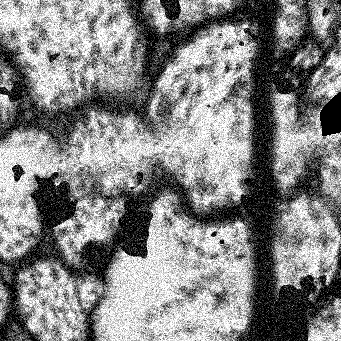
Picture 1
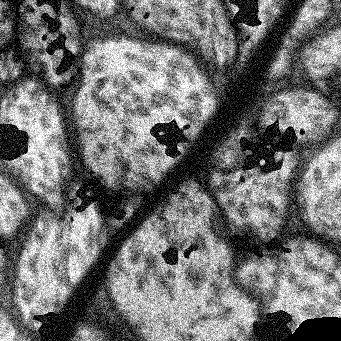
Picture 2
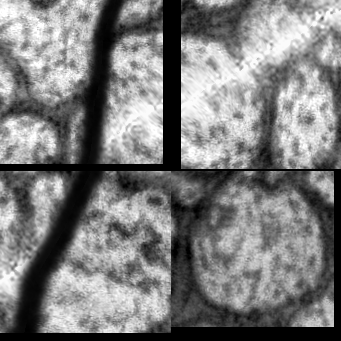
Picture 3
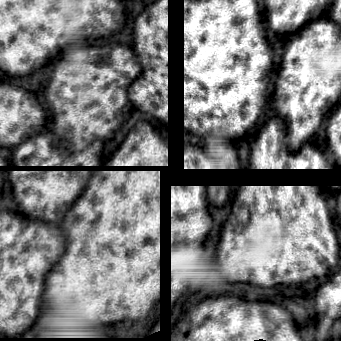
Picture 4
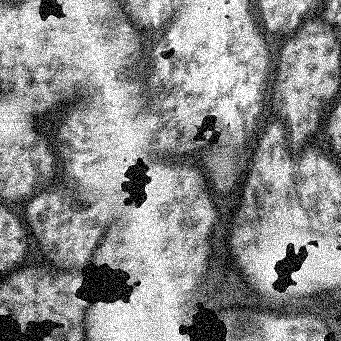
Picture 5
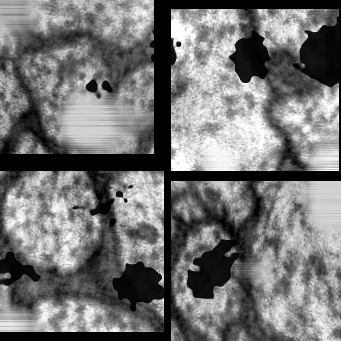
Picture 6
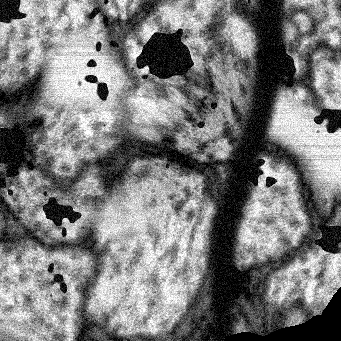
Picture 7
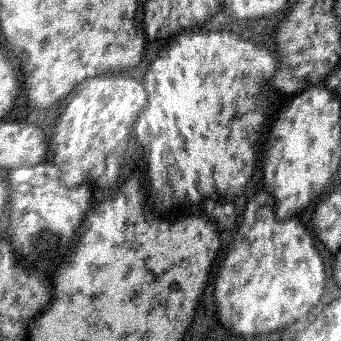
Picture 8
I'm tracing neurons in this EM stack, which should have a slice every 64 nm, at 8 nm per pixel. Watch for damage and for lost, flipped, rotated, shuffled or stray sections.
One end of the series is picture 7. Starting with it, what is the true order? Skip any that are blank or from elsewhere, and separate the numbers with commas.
7, 5, 4, 3, 2, 1, 8, 6

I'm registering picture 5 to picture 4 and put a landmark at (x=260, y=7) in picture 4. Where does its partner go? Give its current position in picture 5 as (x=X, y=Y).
(x=257, y=6)

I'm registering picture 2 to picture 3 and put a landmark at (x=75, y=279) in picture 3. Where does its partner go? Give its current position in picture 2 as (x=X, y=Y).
(x=198, y=292)

